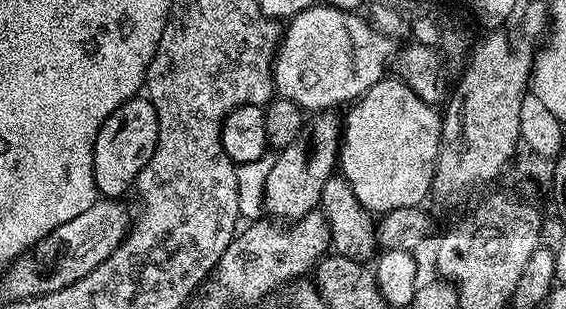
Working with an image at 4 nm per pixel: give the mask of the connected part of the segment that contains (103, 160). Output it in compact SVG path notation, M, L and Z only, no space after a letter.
M137 94L132 99L122 102L122 106L118 106L118 110L114 110L104 120L104 125L98 130L98 138L94 142L94 150L92 151L92 182L95 191L104 198L120 198L123 192L133 187L138 178L138 174L142 170L142 166L146 166L146 162L150 162L150 154L154 154L154 146L158 142L158 114L154 110L154 106L143 95Z

